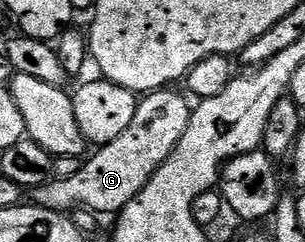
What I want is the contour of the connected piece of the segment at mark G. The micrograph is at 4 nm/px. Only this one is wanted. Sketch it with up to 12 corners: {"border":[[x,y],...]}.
{"border":[[166,88],[70,178],[32,191],[47,210],[120,214],[187,132]]}

